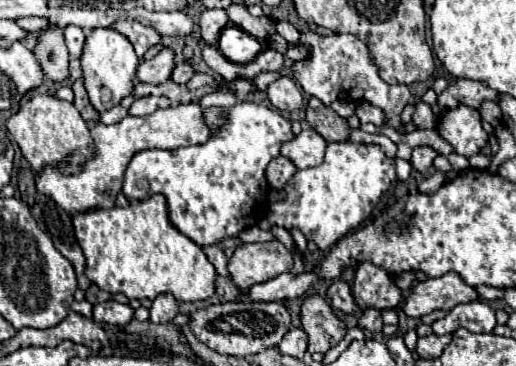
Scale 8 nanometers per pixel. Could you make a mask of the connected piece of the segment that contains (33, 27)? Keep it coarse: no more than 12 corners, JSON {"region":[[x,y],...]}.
{"region":[[40,16],[16,20],[30,34],[38,34],[50,26],[48,18]]}

